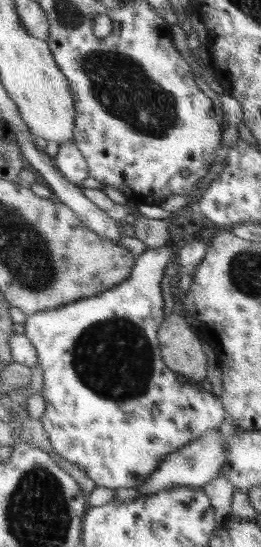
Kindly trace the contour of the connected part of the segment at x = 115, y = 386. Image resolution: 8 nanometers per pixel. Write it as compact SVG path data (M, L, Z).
M166 245L145 250L137 257L129 279L113 290L26 316L25 335L35 347L37 365L43 370L45 412L40 420L50 443L67 463L77 465L101 487L139 488L165 457L205 432L224 426L225 408L219 397L170 371L161 358L157 328L165 313L160 286L173 252Z

